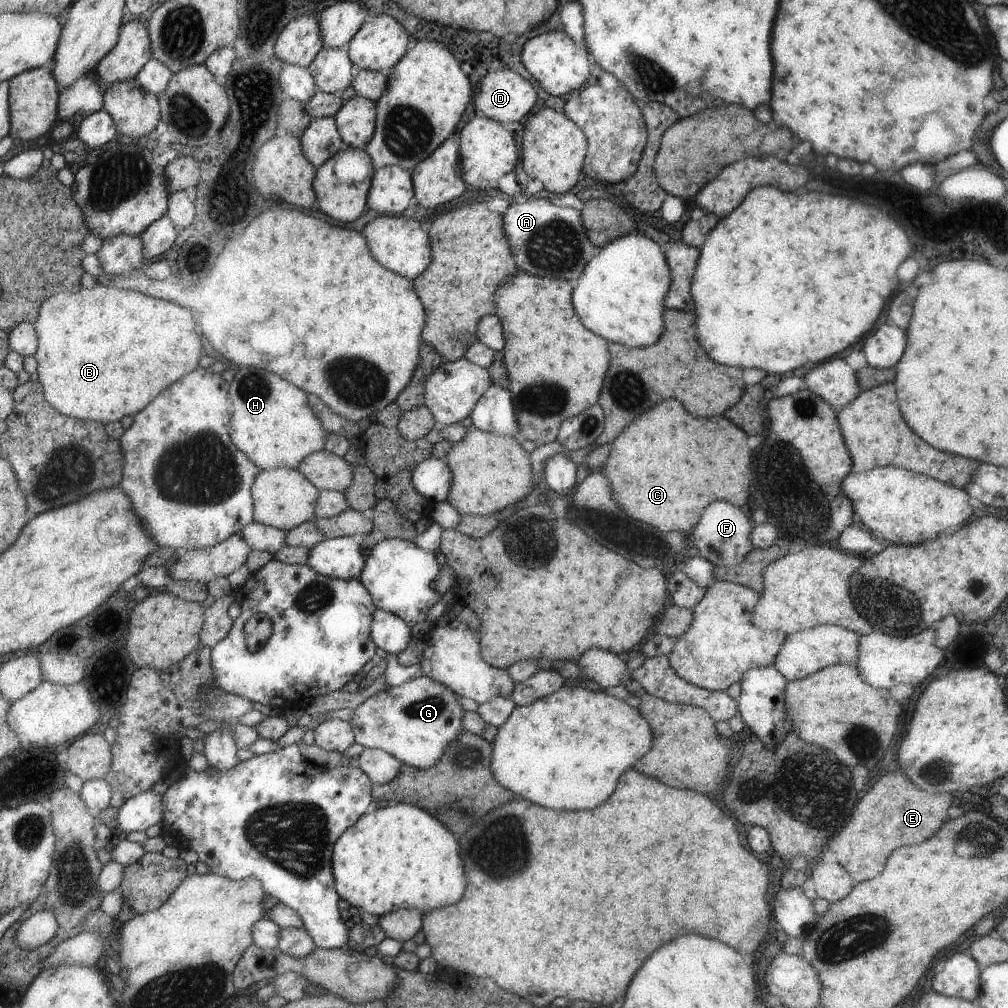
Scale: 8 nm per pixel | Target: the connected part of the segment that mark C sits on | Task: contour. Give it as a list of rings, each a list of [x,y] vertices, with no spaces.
[[[677,399],[658,402],[631,422],[611,444],[611,452],[601,466],[601,472],[610,484],[610,492],[618,506],[630,518],[651,524],[663,533],[689,533],[698,525],[701,510],[713,500],[727,500],[741,506],[747,500],[747,484],[751,480],[751,450],[747,448],[745,432],[739,430],[722,414],[715,418],[693,418]]]

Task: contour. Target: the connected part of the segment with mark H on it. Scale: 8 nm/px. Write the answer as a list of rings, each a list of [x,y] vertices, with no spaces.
[[[249,366],[237,368],[230,396],[235,410],[231,437],[239,450],[262,470],[299,469],[305,458],[325,449],[328,432],[311,408],[309,396],[281,376]]]

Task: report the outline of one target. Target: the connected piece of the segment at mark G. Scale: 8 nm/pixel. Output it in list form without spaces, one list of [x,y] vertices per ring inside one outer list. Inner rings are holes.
[[[421,675],[398,686],[389,685],[366,699],[353,710],[350,722],[356,743],[366,748],[385,750],[408,767],[427,769],[438,762],[447,744],[463,732],[461,712],[453,691]]]

